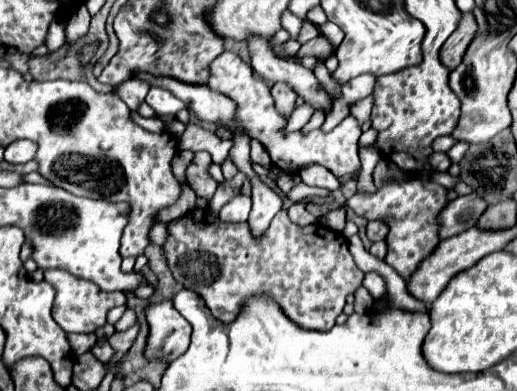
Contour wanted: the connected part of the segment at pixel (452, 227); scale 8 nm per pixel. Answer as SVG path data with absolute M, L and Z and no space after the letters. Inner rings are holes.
M476 194L458 196L456 200L448 202L446 208L438 214L438 224L440 224L438 236L444 240L472 228L484 210L486 202L480 196Z

